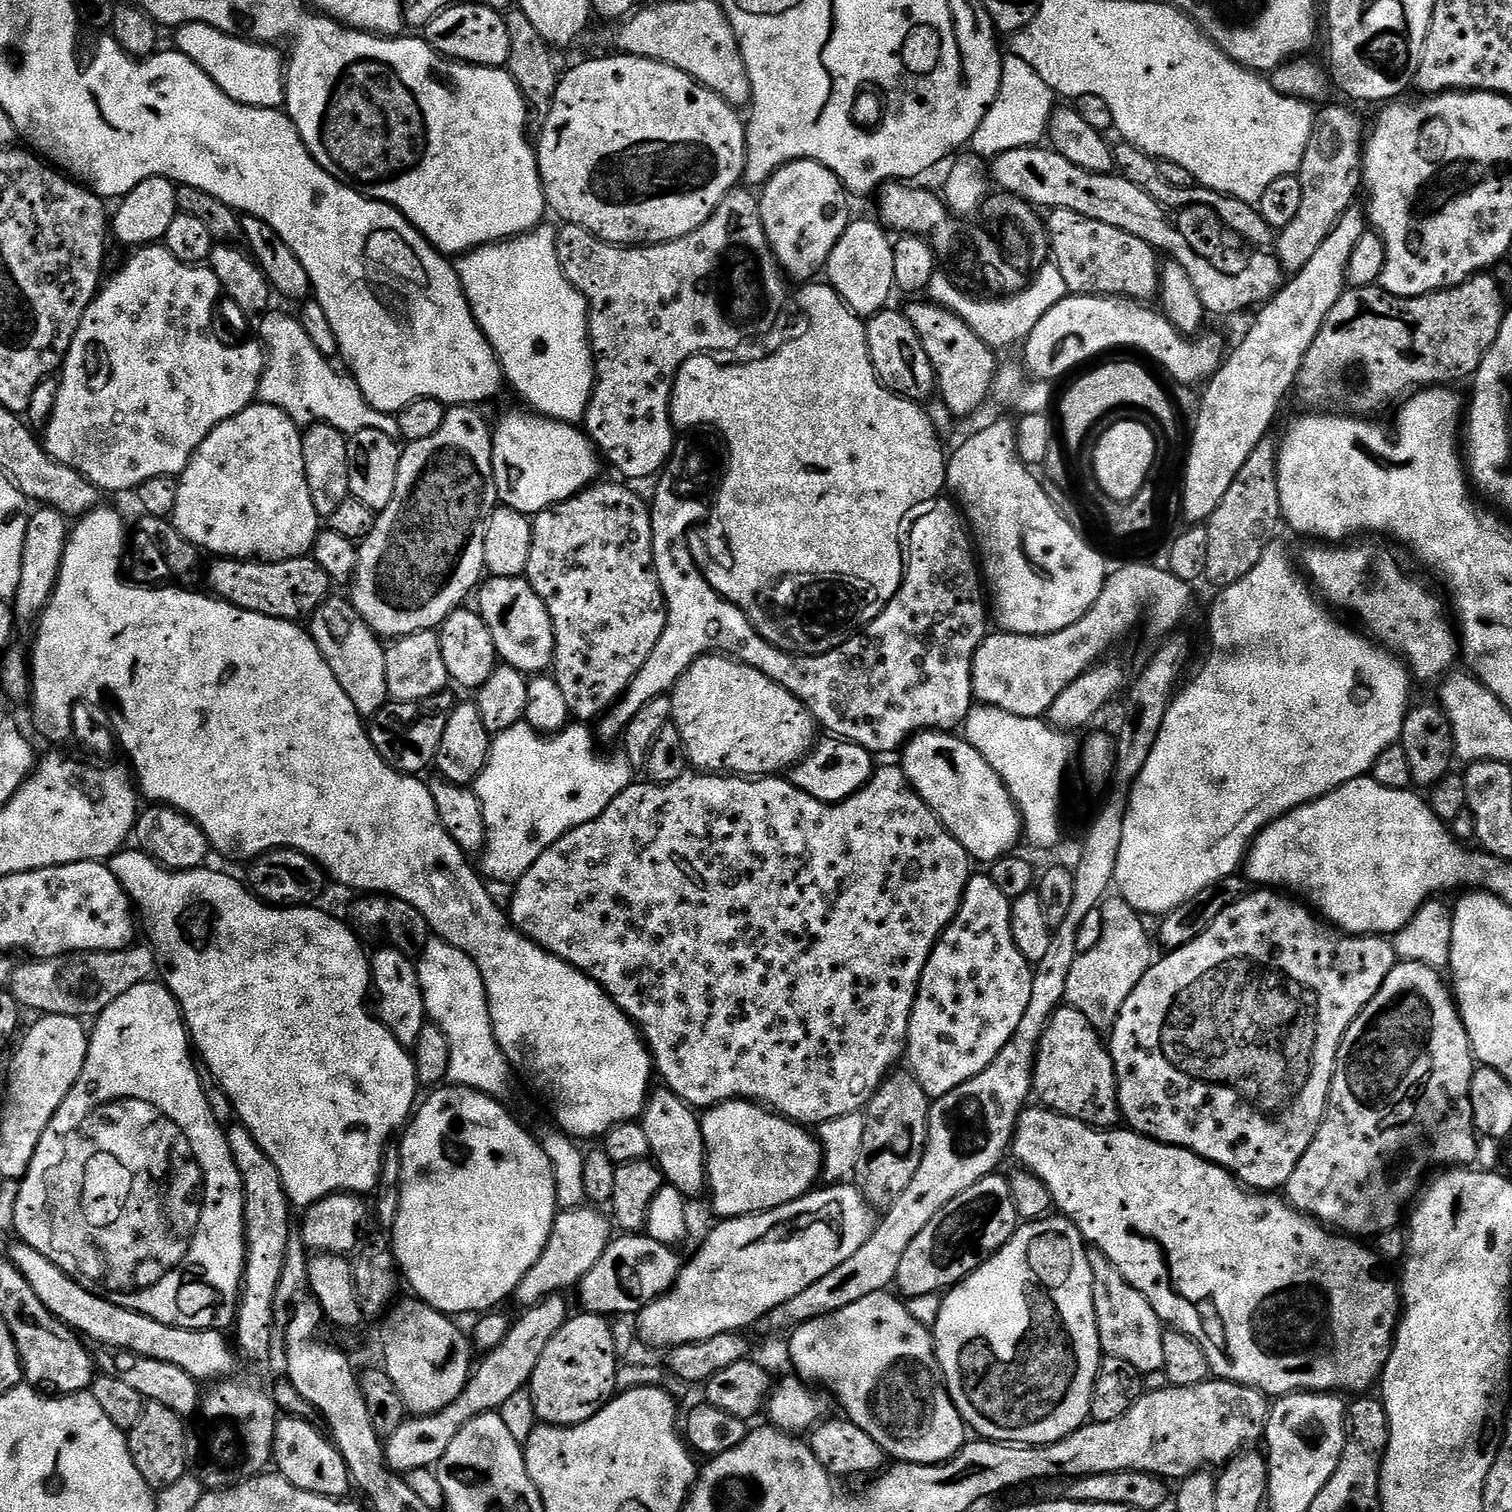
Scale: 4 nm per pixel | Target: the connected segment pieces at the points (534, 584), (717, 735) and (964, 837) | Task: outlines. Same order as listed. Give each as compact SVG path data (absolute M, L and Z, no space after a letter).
M597 482L572 497L571 500L563 500L562 503L553 504L544 512L535 513L532 520L532 546L526 579L528 585L538 594L538 598L542 598L546 610L550 614L550 622L554 626L554 638L556 639L554 675L558 686L562 686L562 694L566 697L566 703L570 705L573 717L580 722L592 722L588 720L594 719L593 721L595 721L597 718L603 717L604 713L623 696L632 679L638 674L638 670L642 670L642 666L646 666L646 658L650 658L654 646L658 646L658 638L662 638L662 630L666 630L668 605L664 602L664 591L656 573L652 513L646 500L644 504L643 498L638 493L631 492L630 489L623 488L623 486L628 486L620 484Z
M723 654L699 656L682 674L670 693L672 697L671 723L682 734L688 763L697 772L772 778L796 767L818 743L818 725L810 710L790 690L778 686L766 674L754 670Z
M917 732L904 745L903 756L902 767L912 789L924 799L926 806L930 806L930 810L942 821L946 831L968 851L973 861L1000 860L1009 855L1015 849L1012 847L1022 840L1020 811L1016 809L1007 786L1002 778L998 778L998 774L994 774L990 762L986 762L986 758L982 758L982 754L978 754L978 750L974 750L974 746L970 746L967 740L948 732Z

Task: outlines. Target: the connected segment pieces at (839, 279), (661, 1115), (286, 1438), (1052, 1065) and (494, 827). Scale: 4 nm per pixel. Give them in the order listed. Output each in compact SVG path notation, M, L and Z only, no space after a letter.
M853 219L848 223L842 238L838 238L838 246L834 246L830 254L826 269L827 283L861 318L871 318L885 311L889 307L888 299L896 288L893 237L875 219L872 220Z
M657 1088L649 1095L640 1123L646 1132L647 1142L650 1143L651 1155L662 1170L665 1181L686 1198L692 1198L703 1193L707 1187L707 1160L700 1119L684 1100L668 1088Z
M289 1415L277 1419L276 1441L272 1447L275 1471L307 1492L333 1498L347 1497L348 1491L353 1491L354 1485L346 1462L332 1440L323 1431L320 1433L312 1422L308 1418Z
M1062 1006L1050 1018L1038 1042L1032 1071L1032 1090L1043 1107L1069 1116L1089 1128L1112 1130L1121 1123L1120 1099L1116 1093L1116 1071L1112 1053L1100 1041L1101 1033L1086 1020L1086 1015Z
M525 722L499 733L493 739L488 764L481 770L474 785L475 794L482 802L482 814L486 822L488 840L482 853L482 872L489 881L515 885L526 874L526 870L530 870L530 866L542 858L544 851L558 842L558 838L601 816L612 799L633 783L634 769L628 757L617 754L607 760L604 756L596 756L598 740L593 729L591 732L588 728L591 727L572 722L563 732L551 736L536 732Z

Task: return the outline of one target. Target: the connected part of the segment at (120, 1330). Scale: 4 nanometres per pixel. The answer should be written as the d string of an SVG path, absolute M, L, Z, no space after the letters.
M16 1242L6 1252L6 1256L30 1282L38 1298L42 1298L42 1304L81 1337L89 1341L97 1340L100 1346L108 1350L133 1352L142 1358L158 1358L158 1362L170 1362L170 1366L186 1370L190 1378L201 1382L223 1382L237 1375L238 1352L230 1343L229 1337L228 1340L224 1337L227 1335L223 1331L211 1328L179 1328L173 1324L158 1322L146 1314L126 1310L110 1302L105 1296L86 1290L74 1278L67 1276L49 1256L38 1254L38 1250L23 1242Z

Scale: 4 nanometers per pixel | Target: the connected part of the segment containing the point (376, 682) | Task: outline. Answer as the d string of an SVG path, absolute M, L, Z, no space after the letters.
M330 598L310 617L310 635L318 646L322 658L334 670L334 678L338 678L338 686L346 690L346 698L354 702L361 717L371 718L389 703L390 697L386 686L386 648L381 637L358 614L351 599L336 600Z

